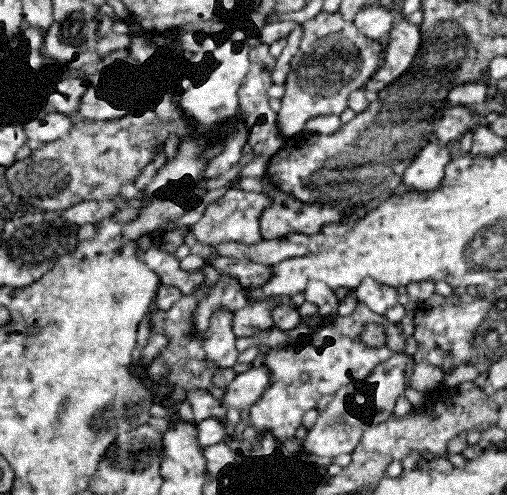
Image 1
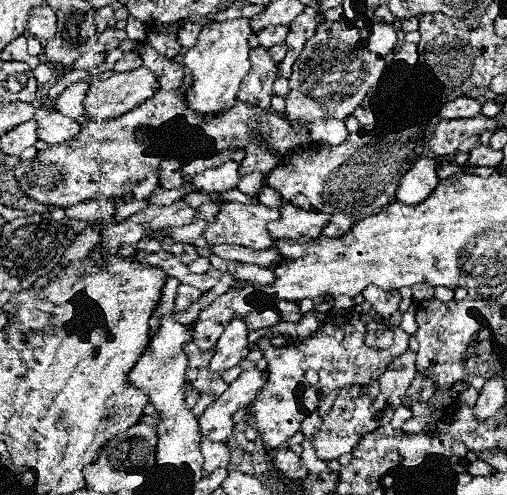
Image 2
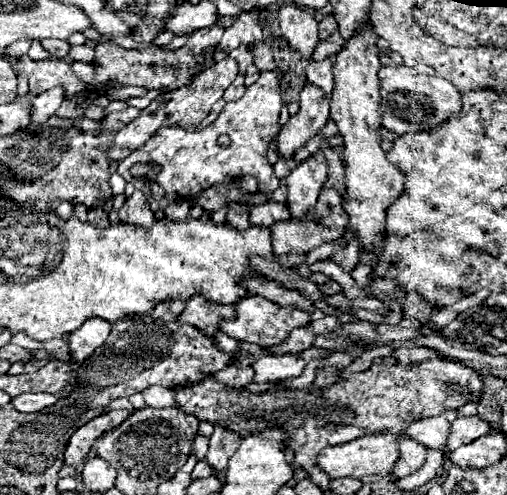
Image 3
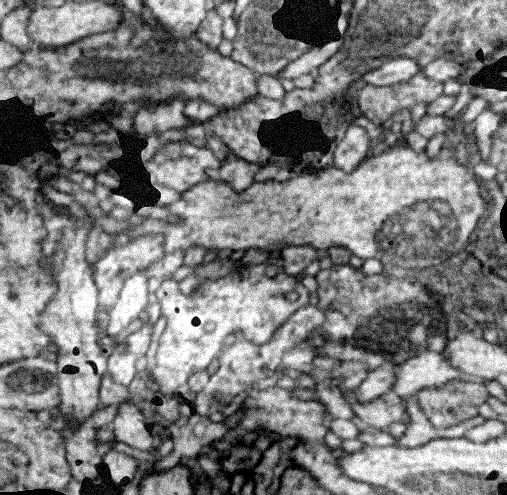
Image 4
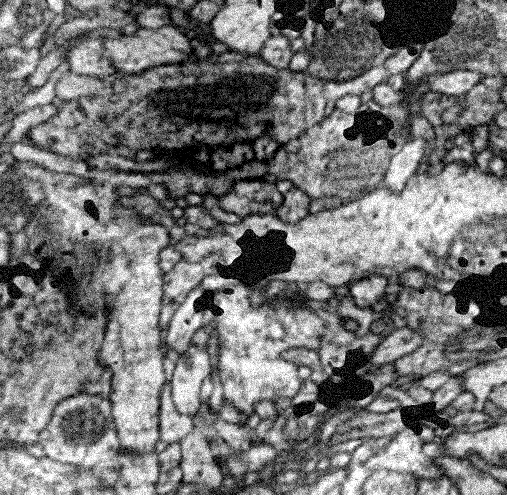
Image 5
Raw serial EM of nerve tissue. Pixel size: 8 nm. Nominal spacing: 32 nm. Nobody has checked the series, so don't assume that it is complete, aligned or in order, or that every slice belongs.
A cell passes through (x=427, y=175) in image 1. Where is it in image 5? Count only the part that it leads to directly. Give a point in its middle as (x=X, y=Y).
(x=404, y=166)

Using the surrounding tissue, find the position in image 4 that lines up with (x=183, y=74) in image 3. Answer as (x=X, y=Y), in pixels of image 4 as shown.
(x=248, y=402)

